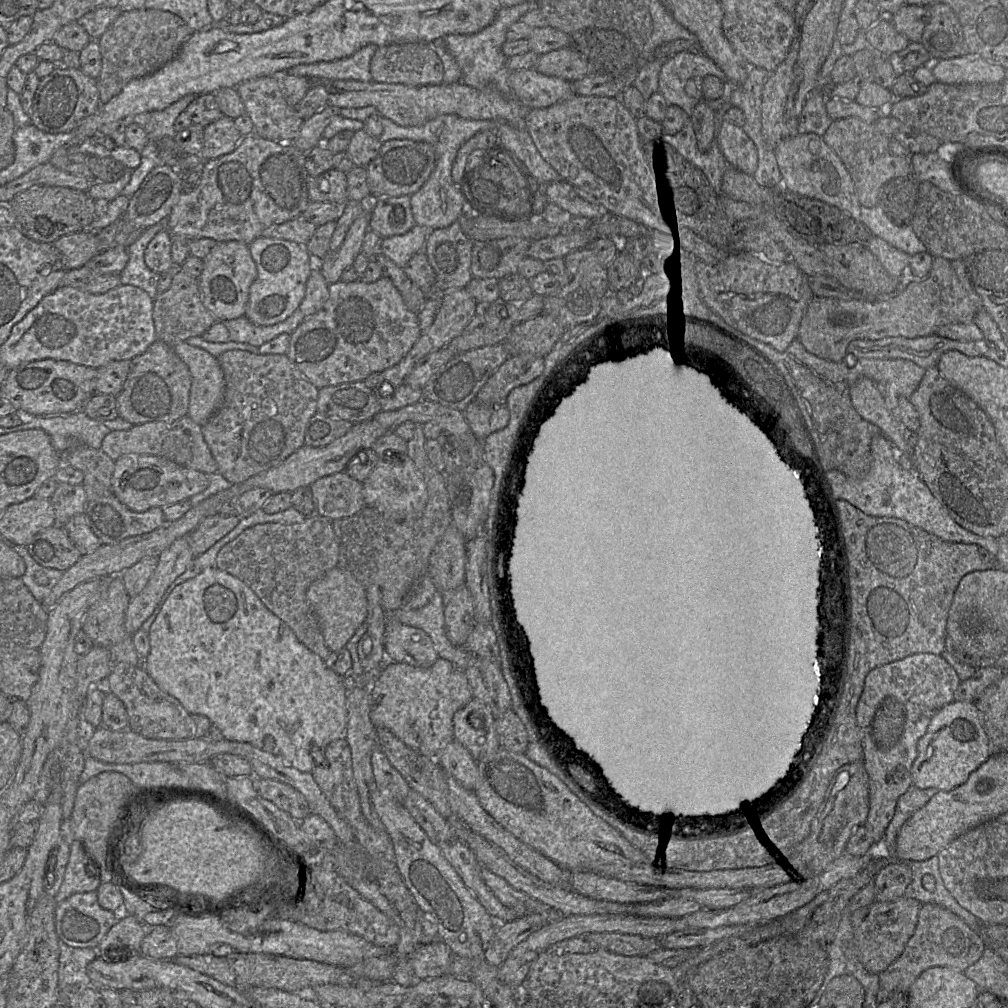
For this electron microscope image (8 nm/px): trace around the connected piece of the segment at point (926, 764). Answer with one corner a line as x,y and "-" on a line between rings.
952,701
946,704
930,720
926,733
917,742
917,751
911,768
914,786
950,791
962,785
970,773
991,755
983,714
974,702

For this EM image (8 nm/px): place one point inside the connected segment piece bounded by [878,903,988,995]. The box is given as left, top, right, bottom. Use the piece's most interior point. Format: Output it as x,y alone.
941,938

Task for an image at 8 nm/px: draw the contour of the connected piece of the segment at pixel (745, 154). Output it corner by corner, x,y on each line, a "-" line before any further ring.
723,119
716,135
716,144
729,166
753,176
758,166
758,152
741,127

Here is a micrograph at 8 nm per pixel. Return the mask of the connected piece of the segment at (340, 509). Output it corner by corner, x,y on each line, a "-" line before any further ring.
346,471
322,477
311,484
310,487
316,512
322,517
331,520
350,517
366,506
363,498
362,483
351,478

